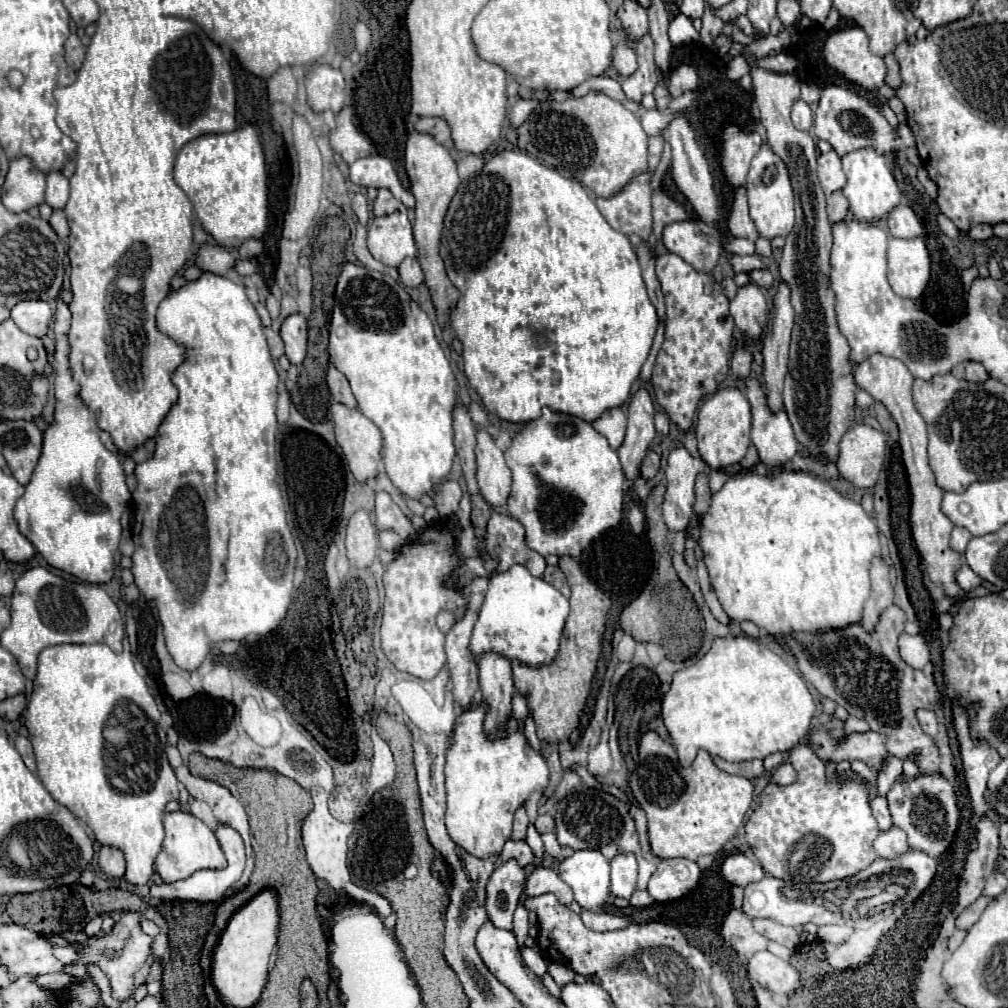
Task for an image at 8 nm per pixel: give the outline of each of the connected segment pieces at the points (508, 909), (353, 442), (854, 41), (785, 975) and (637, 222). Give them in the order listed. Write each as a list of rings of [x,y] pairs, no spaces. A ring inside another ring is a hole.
[[[514,860],[500,864],[486,886],[486,912],[494,926],[502,930],[514,930],[512,914],[524,892],[524,868]]]
[[[342,404],[332,406],[334,414],[334,432],[338,438],[340,448],[344,450],[344,456],[348,460],[350,472],[358,482],[368,482],[374,480],[380,472],[380,462],[382,462],[382,434],[374,422],[370,422],[358,408],[348,408]]]
[[[844,28],[826,40],[824,58],[850,82],[860,84],[866,90],[878,90],[884,86],[888,70],[884,58],[872,54],[868,44],[870,38],[862,28]]]
[[[768,950],[756,952],[748,962],[748,976],[774,994],[790,994],[800,986],[798,972]]]
[[[652,172],[636,174],[618,194],[610,198],[596,198],[596,206],[608,224],[622,234],[638,234],[648,238],[652,230]]]

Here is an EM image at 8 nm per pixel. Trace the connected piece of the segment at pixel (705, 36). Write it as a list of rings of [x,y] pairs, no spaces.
[[[706,4],[706,10],[704,10],[704,16],[702,16],[702,30],[700,30],[700,42],[704,46],[712,46],[714,38],[720,34],[720,28],[724,26],[724,22],[716,16],[716,8]]]

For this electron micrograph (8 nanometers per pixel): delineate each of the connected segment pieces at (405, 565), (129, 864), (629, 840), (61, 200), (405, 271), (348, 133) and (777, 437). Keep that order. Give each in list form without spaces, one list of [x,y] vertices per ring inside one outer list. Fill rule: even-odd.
[[[446,524],[430,526],[410,544],[406,544],[394,562],[384,564],[382,552],[390,550],[384,550],[380,546],[380,532],[394,532],[394,530],[378,530],[378,548],[376,548],[376,557],[379,557],[379,561],[385,567],[382,582],[386,588],[386,600],[382,606],[382,626],[380,626],[382,650],[398,670],[412,674],[416,678],[434,678],[446,664],[444,634],[436,626],[436,614],[442,608],[448,608],[458,618],[466,606],[466,600],[458,590],[450,590],[444,586],[444,580],[450,578],[454,566],[458,566],[454,536],[450,534],[450,528]]]
[[[62,644],[62,646],[44,648],[40,652],[38,674],[34,678],[34,690],[32,690],[32,696],[28,700],[28,708],[24,712],[24,724],[30,732],[30,742],[34,746],[38,778],[42,780],[44,788],[50,792],[50,796],[58,804],[66,806],[76,818],[80,818],[86,826],[90,826],[90,830],[94,832],[94,836],[100,844],[106,844],[106,846],[112,846],[112,848],[118,848],[118,850],[124,852],[124,856],[126,856],[124,880],[128,884],[134,884],[134,886],[144,886],[154,876],[154,860],[156,860],[158,852],[162,850],[162,842],[164,842],[164,826],[162,826],[164,808],[170,800],[178,800],[178,778],[168,764],[166,734],[164,734],[164,730],[160,728],[158,722],[160,722],[160,710],[156,706],[156,700],[150,694],[144,678],[136,672],[134,660],[132,660],[128,650],[124,650],[122,654],[116,654],[106,644]]]
[[[578,788],[572,790],[566,798],[562,798],[556,804],[554,810],[554,822],[556,822],[556,836],[562,846],[568,846],[572,850],[582,850],[582,848],[592,848],[600,850],[606,858],[614,858],[622,852],[632,852],[636,854],[640,862],[640,882],[638,890],[644,890],[648,886],[648,880],[654,872],[654,864],[642,858],[640,842],[638,842],[638,832],[634,826],[634,818],[630,816],[630,804],[618,800],[616,796],[598,790],[598,788]]]
[[[52,170],[46,174],[46,204],[52,208],[64,208],[70,194],[68,178],[60,170]]]
[[[406,258],[398,266],[398,272],[400,272],[402,284],[408,286],[408,288],[418,288],[424,282],[424,272],[422,272],[422,266],[420,266],[418,258]]]
[[[350,108],[342,110],[342,114],[336,114],[336,128],[330,134],[330,146],[334,152],[342,154],[344,162],[348,164],[352,164],[362,156],[376,154],[372,142],[356,128],[354,114]]]
[[[746,378],[744,388],[746,388],[746,398],[752,406],[752,442],[760,454],[760,460],[770,468],[786,464],[794,454],[798,454],[798,442],[794,438],[794,432],[792,432],[792,426],[790,426],[786,412],[784,410],[778,410],[778,412],[770,410],[768,400],[766,400],[766,392],[764,392],[760,380]]]

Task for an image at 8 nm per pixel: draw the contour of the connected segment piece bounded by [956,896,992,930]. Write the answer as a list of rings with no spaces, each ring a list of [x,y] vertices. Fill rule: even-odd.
[[[980,896],[970,908],[966,908],[958,918],[956,918],[956,928],[962,928],[962,930],[968,930],[970,926],[974,926],[974,922],[978,922],[978,918],[982,916],[984,908],[992,902],[990,896]]]

